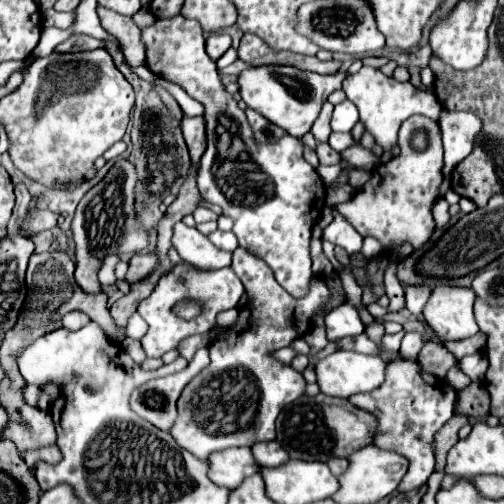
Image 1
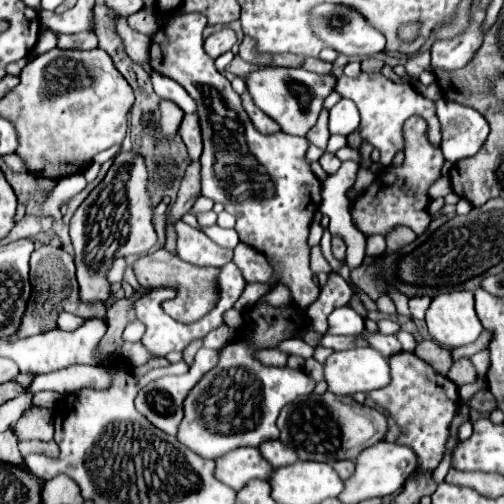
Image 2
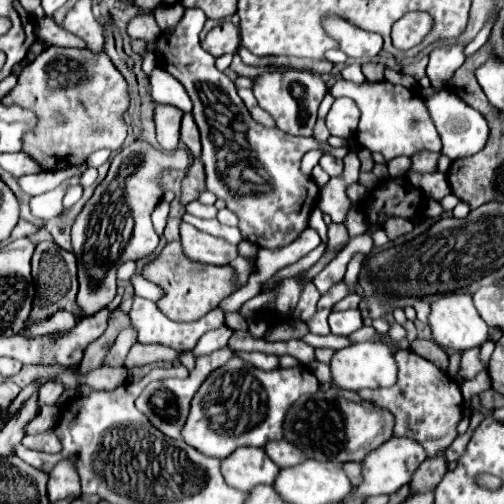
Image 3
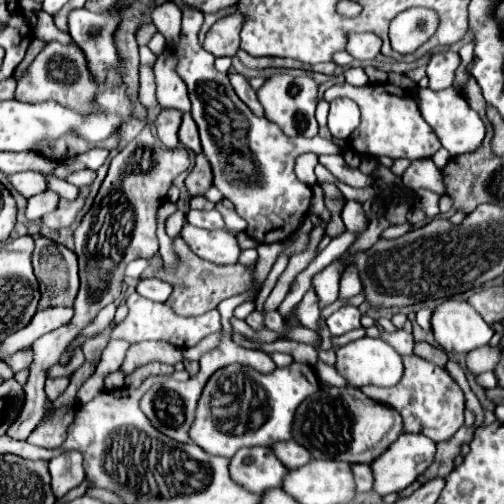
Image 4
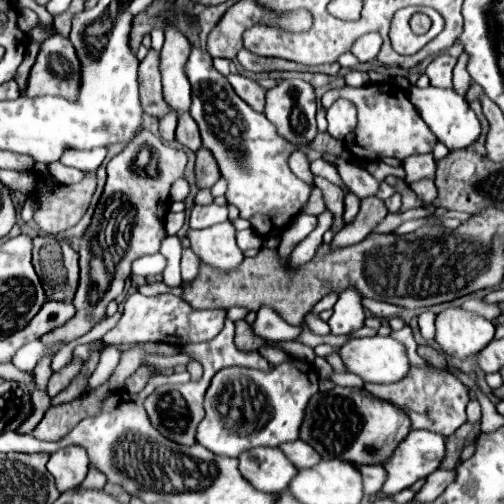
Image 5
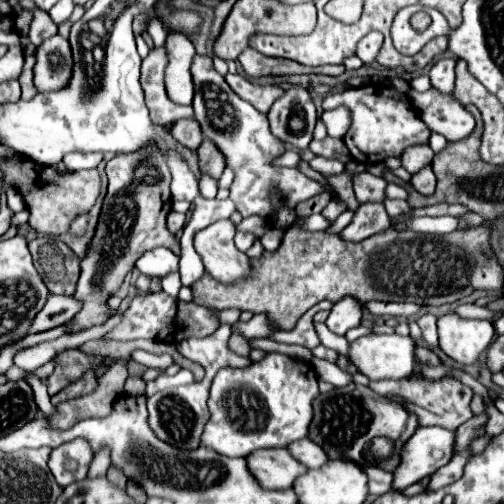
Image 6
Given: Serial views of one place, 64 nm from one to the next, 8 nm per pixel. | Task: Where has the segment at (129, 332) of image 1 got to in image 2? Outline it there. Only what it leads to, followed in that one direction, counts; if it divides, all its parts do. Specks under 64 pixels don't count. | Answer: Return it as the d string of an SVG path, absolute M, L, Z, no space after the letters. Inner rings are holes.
M134 320L134 324L126 326L126 330L122 334L122 340L124 342L138 342L142 338L142 334L144 334L144 326L138 324L138 320Z

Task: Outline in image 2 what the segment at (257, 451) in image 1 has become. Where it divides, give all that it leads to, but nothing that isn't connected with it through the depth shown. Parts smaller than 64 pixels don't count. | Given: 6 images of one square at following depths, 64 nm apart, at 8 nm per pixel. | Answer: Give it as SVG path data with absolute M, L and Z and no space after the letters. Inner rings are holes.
M270 440L260 444L260 452L262 456L274 466L274 468L282 468L282 466L290 466L294 462L298 462L296 452L292 448L288 448L286 444L282 444L280 440Z

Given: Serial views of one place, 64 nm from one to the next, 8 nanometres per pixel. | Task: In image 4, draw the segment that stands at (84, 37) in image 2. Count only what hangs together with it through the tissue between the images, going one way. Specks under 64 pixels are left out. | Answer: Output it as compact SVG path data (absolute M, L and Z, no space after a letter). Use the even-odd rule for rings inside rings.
M38 10L36 16L38 16L38 24L36 24L36 28L34 28L36 38L40 38L40 40L44 40L44 42L52 42L52 40L66 42L66 44L72 42L72 38L70 38L68 32L60 32L60 30L54 26L54 20L52 20L50 14L46 14L44 10Z

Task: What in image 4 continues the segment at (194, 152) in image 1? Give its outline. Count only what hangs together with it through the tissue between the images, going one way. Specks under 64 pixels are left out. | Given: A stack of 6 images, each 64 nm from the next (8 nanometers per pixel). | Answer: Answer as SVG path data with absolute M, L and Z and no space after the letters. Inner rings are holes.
M184 114L182 116L182 124L180 124L180 130L178 130L178 138L180 138L180 142L186 148L194 150L196 154L202 150L200 148L200 138L198 138L198 128L196 128L196 124L194 124L194 120L192 120L190 114Z

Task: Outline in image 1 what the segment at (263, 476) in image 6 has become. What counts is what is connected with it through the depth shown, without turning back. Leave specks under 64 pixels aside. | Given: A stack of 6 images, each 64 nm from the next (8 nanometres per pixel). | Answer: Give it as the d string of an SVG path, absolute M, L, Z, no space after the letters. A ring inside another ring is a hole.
M230 448L210 456L210 480L230 490L238 488L244 478L260 472L260 464L252 456L252 448Z

